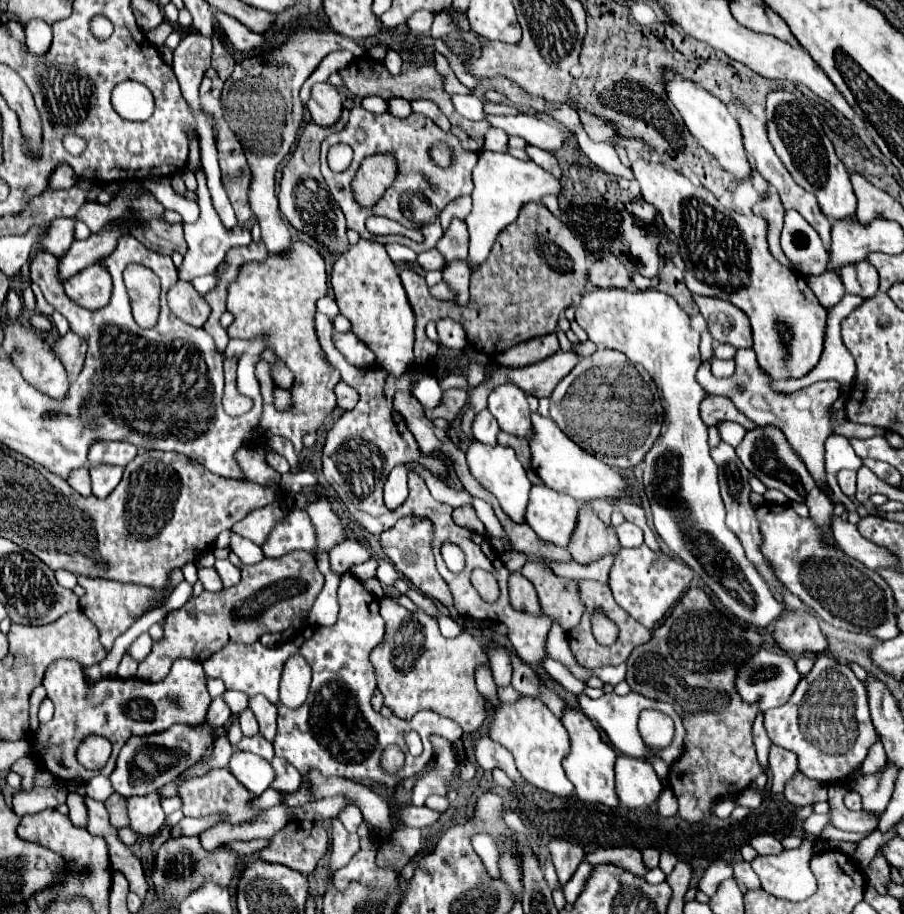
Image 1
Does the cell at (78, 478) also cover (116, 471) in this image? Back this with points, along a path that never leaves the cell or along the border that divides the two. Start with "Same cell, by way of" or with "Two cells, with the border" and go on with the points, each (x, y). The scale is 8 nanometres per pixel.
Two cells, with the border (88, 465), (88, 470), (92, 481), (92, 494)

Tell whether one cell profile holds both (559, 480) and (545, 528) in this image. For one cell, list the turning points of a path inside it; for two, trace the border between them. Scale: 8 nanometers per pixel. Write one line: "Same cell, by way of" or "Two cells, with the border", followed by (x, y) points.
Two cells, with the border (543, 484), (559, 493), (566, 493), (580, 502)

